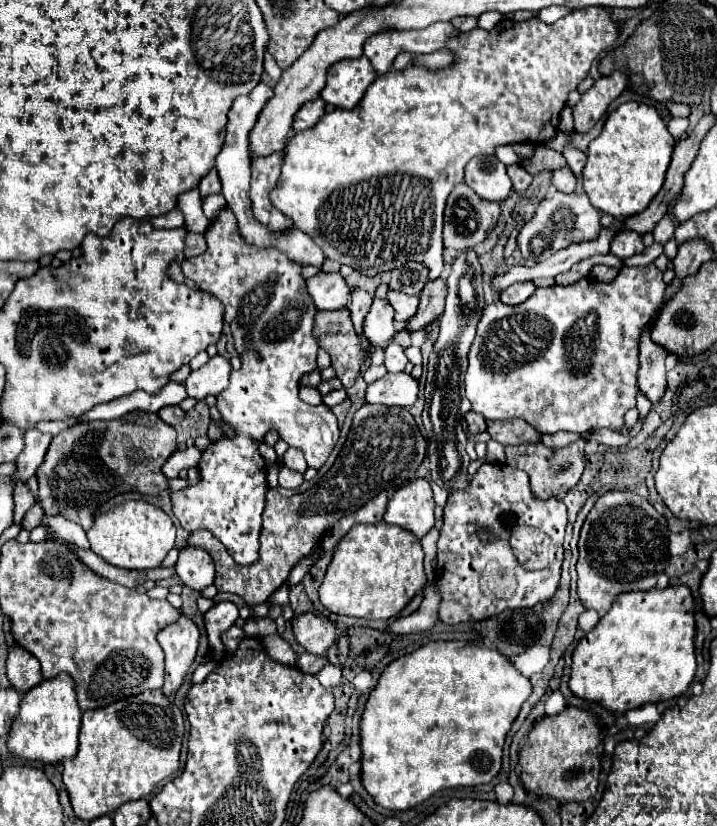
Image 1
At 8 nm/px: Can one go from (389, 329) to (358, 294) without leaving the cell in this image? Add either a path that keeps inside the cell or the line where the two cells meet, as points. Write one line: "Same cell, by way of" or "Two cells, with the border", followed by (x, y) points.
Two cells, with the border (369, 350), (370, 344), (367, 340), (367, 337), (363, 334), (362, 325), (365, 316), (367, 316), (367, 314), (369, 313), (374, 298)

